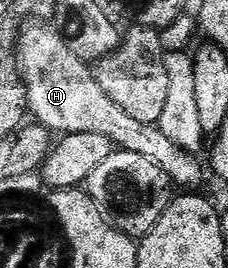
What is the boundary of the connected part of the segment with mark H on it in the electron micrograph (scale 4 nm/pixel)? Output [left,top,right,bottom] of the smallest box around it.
[17,27,203,189]

